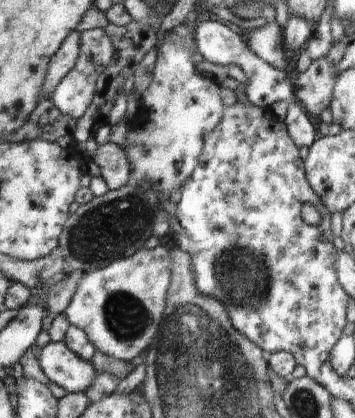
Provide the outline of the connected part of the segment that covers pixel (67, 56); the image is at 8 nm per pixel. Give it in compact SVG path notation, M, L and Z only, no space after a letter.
M76 30L68 34L56 54L50 58L44 84L42 84L42 92L40 92L42 100L50 98L60 80L76 65L78 54L80 54L80 40L78 40L80 34L81 32Z

